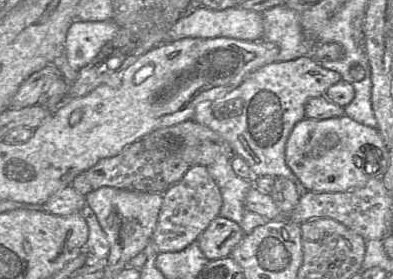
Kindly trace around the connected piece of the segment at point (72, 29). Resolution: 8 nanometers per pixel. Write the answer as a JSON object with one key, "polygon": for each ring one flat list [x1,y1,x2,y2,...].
{"polygon":[[75,19,68,28,65,55,70,66,79,70,88,64,105,43,118,32,119,26,112,20,84,21]]}

